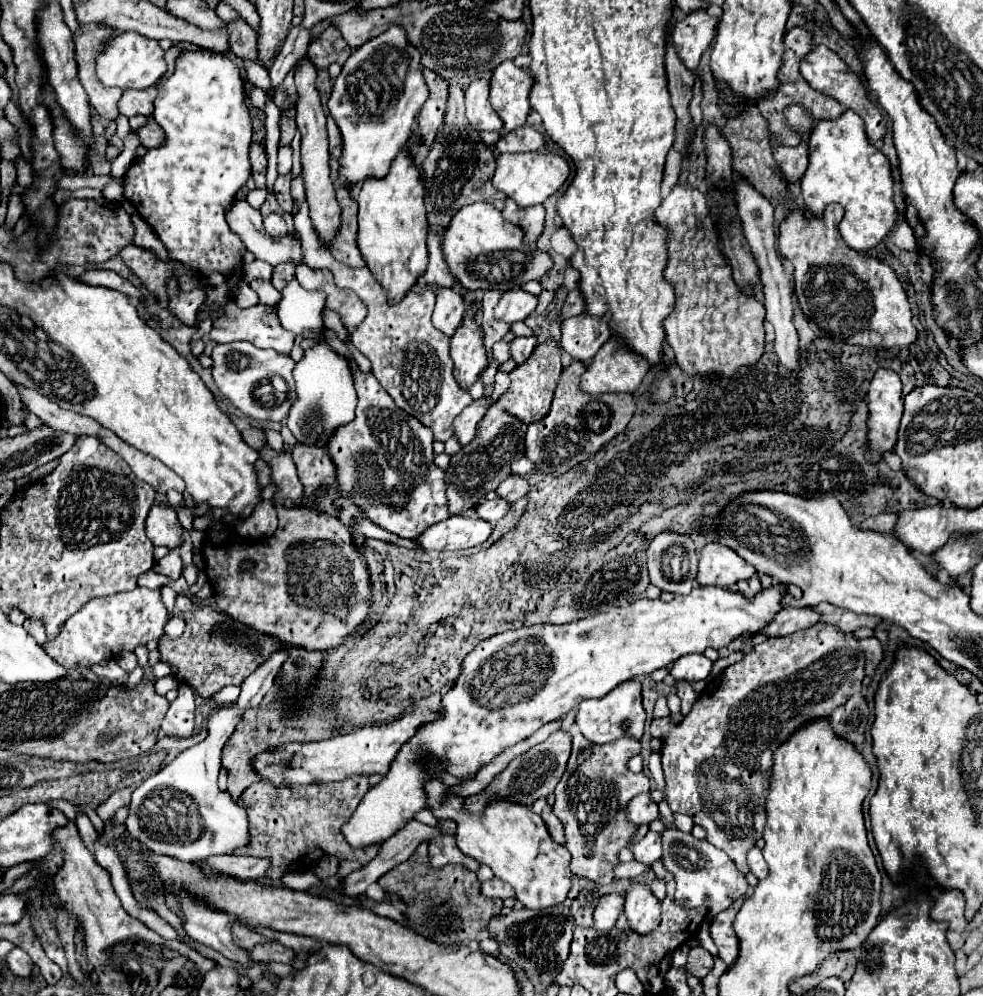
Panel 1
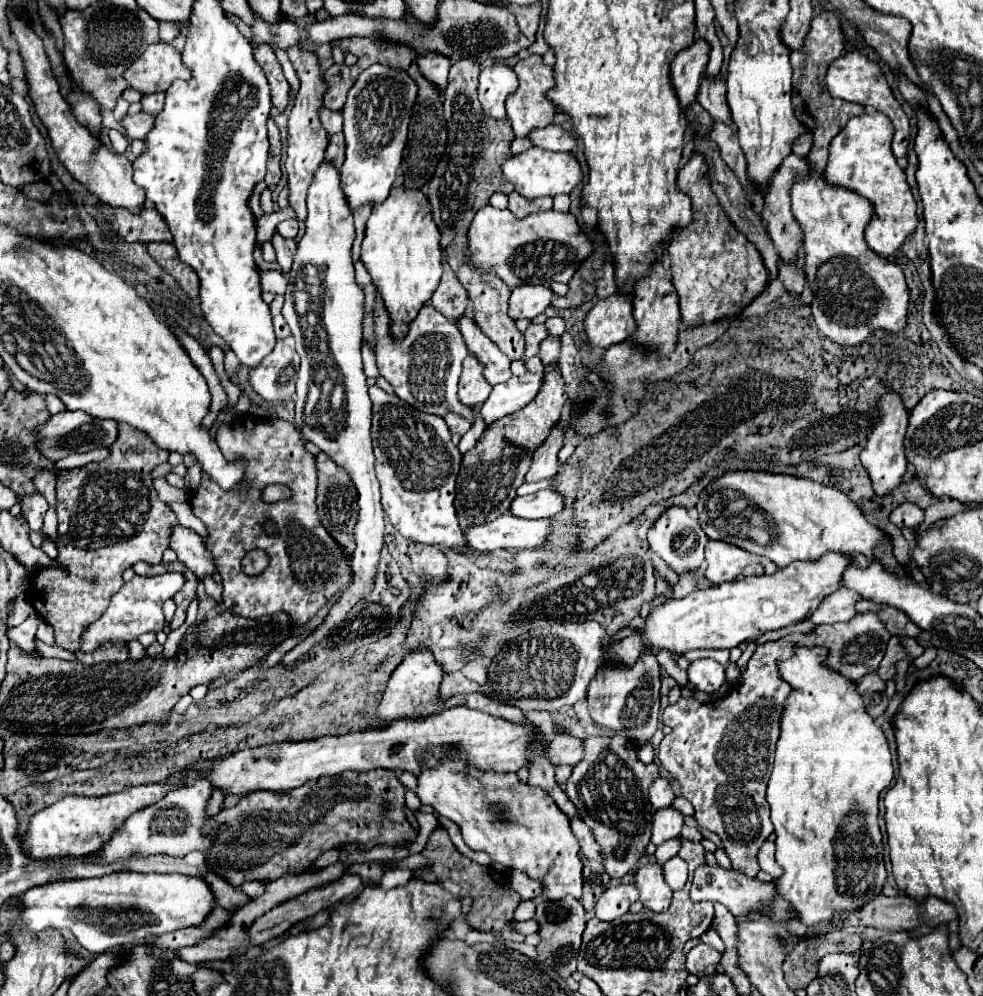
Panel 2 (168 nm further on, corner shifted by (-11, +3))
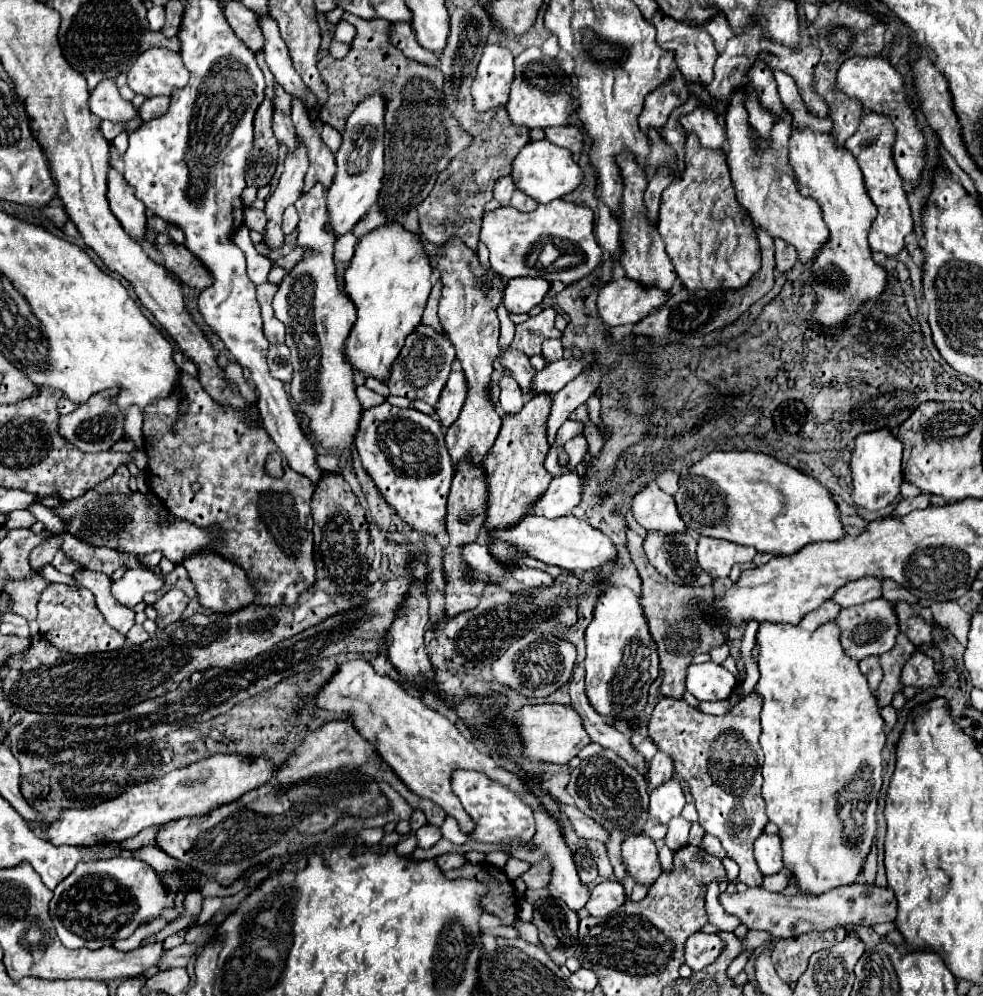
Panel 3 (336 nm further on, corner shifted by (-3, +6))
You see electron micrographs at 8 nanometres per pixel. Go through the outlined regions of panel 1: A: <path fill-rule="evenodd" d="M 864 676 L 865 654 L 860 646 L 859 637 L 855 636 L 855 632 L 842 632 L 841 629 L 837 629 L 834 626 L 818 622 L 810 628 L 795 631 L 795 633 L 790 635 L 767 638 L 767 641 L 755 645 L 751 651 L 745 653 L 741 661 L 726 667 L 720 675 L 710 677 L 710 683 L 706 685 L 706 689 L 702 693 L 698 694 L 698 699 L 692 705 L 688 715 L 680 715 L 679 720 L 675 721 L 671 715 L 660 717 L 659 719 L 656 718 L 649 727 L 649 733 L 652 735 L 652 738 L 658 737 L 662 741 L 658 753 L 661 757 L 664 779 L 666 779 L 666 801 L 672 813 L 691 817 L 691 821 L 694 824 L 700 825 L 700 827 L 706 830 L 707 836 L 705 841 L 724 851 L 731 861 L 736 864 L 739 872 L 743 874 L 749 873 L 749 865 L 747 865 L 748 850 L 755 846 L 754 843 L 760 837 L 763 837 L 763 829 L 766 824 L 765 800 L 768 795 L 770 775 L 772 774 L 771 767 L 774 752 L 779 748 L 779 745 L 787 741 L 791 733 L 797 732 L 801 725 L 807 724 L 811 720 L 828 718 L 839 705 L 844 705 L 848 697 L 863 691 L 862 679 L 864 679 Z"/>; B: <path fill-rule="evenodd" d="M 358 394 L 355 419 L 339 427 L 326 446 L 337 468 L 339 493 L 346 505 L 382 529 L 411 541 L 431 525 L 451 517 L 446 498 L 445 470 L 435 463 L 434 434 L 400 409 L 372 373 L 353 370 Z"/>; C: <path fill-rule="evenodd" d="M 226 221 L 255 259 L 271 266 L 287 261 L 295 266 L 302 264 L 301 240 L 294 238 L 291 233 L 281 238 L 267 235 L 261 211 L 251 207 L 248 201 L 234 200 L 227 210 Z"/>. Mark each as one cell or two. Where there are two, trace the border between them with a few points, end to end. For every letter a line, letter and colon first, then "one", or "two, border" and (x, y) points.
A: one
B: one
C: one

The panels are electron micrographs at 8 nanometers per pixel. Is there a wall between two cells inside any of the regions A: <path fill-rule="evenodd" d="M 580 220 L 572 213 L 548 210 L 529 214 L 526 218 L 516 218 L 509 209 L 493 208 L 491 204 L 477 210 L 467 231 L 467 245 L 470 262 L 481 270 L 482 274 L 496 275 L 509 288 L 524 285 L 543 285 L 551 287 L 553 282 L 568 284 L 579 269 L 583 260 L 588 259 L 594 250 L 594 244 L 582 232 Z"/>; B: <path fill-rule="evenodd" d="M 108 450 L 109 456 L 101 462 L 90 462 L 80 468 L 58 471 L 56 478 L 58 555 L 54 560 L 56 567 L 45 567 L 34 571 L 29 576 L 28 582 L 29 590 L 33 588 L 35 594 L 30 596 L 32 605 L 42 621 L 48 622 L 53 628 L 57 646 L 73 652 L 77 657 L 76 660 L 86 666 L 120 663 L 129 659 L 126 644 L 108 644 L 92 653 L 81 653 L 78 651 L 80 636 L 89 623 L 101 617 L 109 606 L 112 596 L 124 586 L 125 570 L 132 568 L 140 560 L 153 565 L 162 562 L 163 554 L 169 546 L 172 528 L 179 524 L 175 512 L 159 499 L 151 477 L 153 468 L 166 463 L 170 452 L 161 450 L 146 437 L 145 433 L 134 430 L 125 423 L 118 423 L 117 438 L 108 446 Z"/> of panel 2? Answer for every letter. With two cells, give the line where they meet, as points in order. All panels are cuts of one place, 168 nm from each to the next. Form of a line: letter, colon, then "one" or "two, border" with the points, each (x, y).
A: one
B: one

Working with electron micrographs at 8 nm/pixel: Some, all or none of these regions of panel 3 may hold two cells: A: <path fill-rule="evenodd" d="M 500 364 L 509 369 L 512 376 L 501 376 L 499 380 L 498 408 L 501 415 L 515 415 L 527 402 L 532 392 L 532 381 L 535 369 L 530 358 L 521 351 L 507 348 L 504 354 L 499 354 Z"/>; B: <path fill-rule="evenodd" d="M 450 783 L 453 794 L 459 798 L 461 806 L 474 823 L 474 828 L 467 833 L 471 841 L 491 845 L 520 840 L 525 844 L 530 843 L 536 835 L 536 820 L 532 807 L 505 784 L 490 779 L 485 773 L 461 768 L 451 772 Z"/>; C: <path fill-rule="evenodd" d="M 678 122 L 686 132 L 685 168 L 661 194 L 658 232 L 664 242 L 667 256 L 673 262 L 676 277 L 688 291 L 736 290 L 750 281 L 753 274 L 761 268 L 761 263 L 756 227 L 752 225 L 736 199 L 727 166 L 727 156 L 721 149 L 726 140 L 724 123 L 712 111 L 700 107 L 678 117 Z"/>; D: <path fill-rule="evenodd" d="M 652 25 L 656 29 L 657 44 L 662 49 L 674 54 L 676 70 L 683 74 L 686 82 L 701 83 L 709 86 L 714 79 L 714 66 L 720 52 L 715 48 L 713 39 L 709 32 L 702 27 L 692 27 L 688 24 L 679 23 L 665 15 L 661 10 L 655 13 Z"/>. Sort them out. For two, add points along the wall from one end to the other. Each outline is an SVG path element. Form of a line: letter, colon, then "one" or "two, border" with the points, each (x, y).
A: two, border (512, 376), (518, 386), (527, 396)
B: one
C: two, border (686, 134), (694, 134), (706, 148), (720, 149)
D: one

